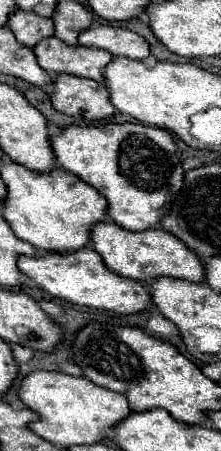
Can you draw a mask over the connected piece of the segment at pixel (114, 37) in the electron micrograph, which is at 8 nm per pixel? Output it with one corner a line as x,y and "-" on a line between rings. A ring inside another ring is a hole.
112,24
88,28
86,32
82,32
78,40
80,40
80,46
102,48
102,50
108,50
112,56
124,56
134,60
146,60
150,56
150,46
144,38
140,38
138,34
126,28
118,28

